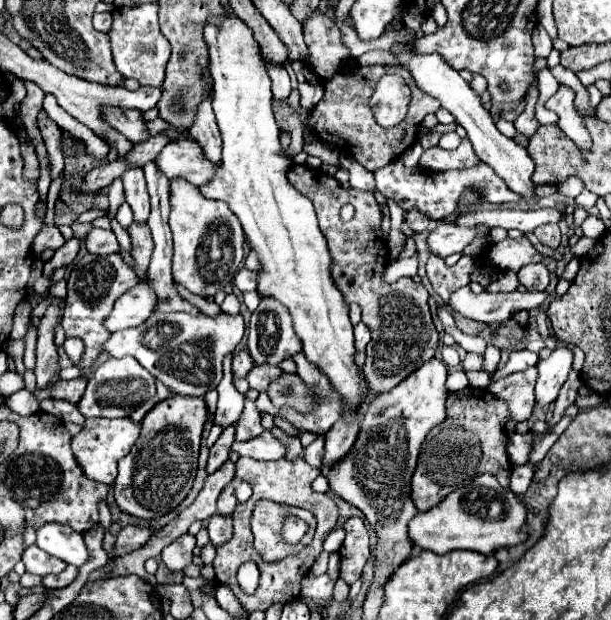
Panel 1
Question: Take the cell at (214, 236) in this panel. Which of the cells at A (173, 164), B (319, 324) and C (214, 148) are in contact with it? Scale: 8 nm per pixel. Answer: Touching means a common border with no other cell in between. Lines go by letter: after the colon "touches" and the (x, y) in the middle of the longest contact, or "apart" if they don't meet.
A: touches (184, 180)
B: touches (226, 204)
C: apart

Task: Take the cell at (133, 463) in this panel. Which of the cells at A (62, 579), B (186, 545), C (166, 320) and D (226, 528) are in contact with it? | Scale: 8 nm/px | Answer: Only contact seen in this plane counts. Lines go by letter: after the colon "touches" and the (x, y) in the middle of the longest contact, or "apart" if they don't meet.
A: apart
B: apart
C: touches (189, 395)
D: apart

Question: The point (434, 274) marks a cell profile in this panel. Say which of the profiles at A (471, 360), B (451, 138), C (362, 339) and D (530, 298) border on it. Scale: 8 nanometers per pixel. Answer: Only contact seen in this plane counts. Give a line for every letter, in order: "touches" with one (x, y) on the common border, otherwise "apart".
A: apart
B: apart
C: apart
D: touches (456, 290)

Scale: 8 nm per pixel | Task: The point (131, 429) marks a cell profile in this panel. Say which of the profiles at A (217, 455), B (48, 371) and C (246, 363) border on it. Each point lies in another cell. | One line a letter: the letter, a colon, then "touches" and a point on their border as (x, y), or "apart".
A: apart
B: apart
C: apart

